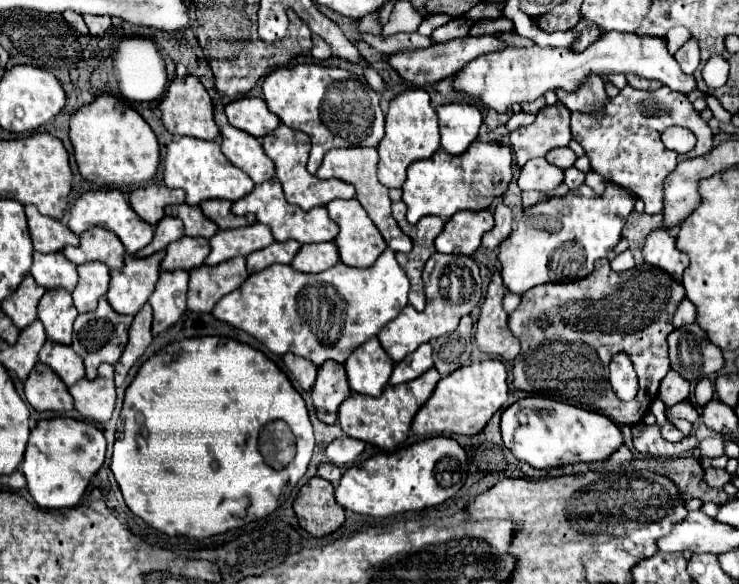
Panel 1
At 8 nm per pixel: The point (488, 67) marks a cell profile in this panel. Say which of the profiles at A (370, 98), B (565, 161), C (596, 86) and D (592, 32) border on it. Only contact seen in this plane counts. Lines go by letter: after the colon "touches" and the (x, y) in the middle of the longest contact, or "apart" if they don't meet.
A: apart
B: apart
C: touches (579, 86)
D: touches (590, 45)

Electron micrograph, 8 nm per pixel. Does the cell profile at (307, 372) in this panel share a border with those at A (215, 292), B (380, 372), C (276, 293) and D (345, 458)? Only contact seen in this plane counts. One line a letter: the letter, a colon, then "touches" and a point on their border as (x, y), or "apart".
A: apart
B: apart
C: touches (301, 357)
D: apart

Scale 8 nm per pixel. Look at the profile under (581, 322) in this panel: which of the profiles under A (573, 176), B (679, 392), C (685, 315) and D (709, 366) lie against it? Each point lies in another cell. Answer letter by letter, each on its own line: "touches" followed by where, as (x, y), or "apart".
A: apart
B: touches (660, 381)
C: touches (674, 313)
D: touches (668, 349)

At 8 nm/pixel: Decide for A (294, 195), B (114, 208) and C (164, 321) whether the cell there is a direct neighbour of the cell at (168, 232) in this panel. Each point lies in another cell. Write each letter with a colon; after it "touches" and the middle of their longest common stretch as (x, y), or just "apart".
A: apart
B: touches (148, 243)
C: apart

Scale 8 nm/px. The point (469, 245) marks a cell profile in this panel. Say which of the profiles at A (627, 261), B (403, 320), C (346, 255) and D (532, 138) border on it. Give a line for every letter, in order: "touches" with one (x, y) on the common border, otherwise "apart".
A: apart
B: touches (453, 253)
C: apart
D: apart

